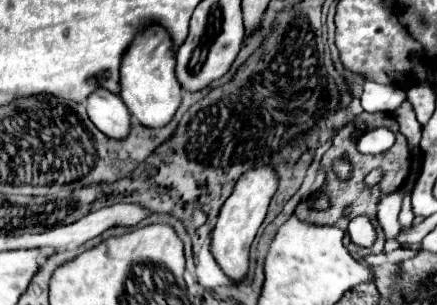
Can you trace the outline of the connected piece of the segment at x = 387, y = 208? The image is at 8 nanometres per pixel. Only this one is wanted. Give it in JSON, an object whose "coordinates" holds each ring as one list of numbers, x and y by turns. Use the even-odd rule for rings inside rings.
{"coordinates":[[395,190,389,194,383,194,377,204,377,222,381,224,385,236,387,236,387,246,393,244,395,234,399,234,399,212,401,212,401,202,403,202,405,190]]}

